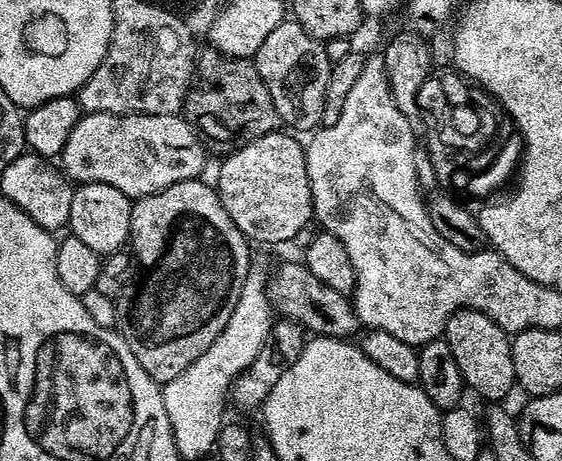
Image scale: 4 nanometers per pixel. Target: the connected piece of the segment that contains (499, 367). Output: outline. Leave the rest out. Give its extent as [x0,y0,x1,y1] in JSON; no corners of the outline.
[444,307,515,401]

